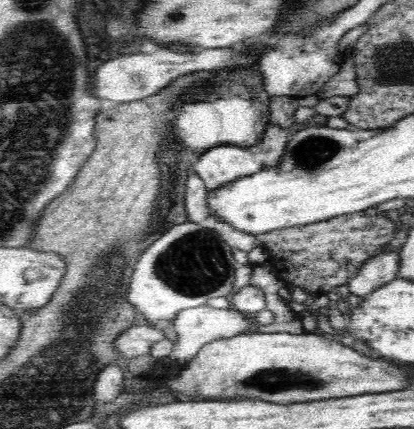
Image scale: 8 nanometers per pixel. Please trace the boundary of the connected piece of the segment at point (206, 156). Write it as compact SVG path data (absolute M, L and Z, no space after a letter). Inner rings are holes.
M221 145L206 149L198 154L192 170L205 183L208 192L213 192L237 178L251 176L264 168L249 147Z

